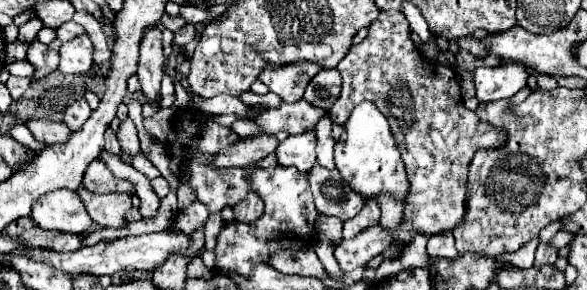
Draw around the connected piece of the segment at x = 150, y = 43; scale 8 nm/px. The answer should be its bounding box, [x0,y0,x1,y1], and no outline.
[138,28,162,102]

